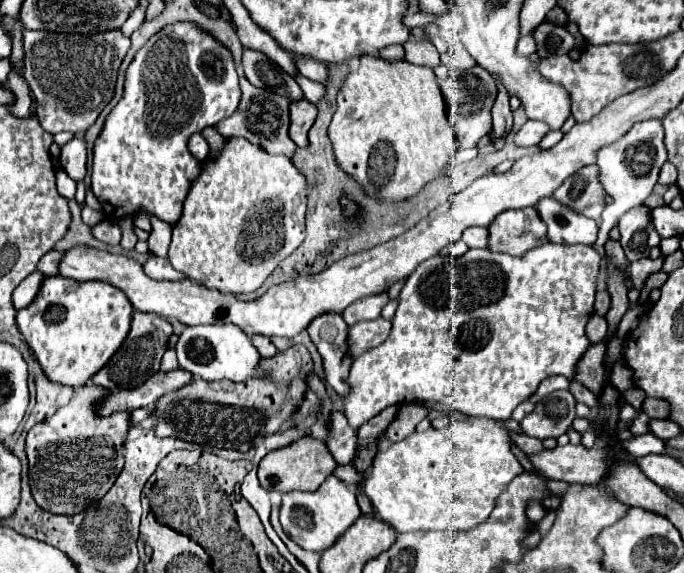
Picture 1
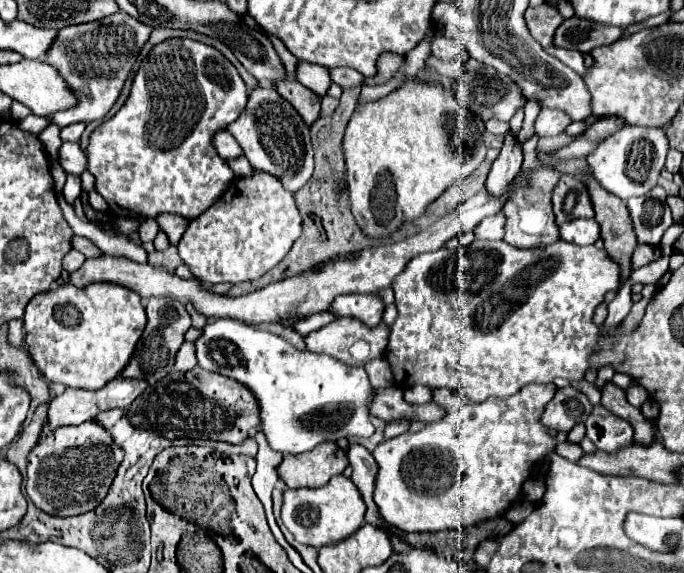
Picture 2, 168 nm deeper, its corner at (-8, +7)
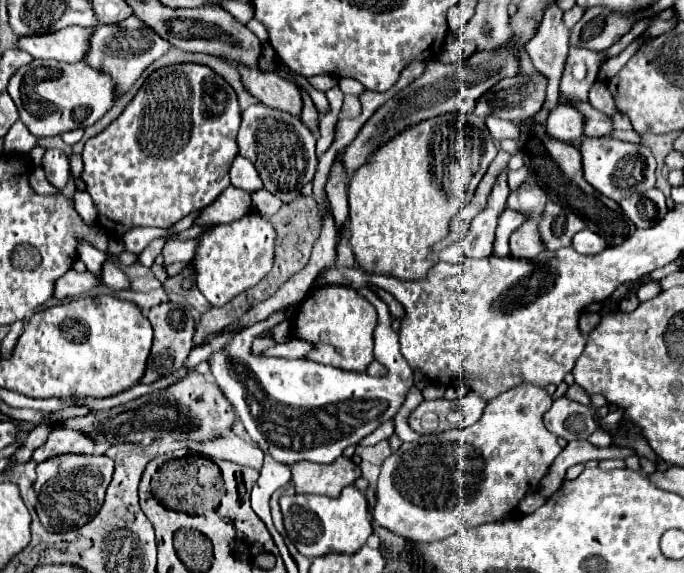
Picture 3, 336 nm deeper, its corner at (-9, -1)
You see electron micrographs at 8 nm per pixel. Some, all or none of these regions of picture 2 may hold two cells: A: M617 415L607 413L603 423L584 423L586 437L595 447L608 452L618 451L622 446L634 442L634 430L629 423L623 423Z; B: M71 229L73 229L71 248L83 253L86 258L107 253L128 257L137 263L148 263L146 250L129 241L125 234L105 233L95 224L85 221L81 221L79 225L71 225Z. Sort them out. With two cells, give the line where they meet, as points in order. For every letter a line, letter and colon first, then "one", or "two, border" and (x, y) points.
A: one
B: two, border (73, 234), (86, 236), (102, 252)

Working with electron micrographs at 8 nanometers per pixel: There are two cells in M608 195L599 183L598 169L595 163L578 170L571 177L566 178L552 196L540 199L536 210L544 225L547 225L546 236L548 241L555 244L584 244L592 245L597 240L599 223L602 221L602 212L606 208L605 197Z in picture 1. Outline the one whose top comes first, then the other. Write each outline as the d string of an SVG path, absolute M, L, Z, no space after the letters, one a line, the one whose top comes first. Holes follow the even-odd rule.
M595 163L578 170L566 178L561 186L553 192L553 199L583 217L601 223L602 212L606 208L605 197L608 195L599 183L598 169Z
M552 196L540 199L536 210L544 225L547 225L548 241L555 244L592 245L601 230L595 220L577 214Z

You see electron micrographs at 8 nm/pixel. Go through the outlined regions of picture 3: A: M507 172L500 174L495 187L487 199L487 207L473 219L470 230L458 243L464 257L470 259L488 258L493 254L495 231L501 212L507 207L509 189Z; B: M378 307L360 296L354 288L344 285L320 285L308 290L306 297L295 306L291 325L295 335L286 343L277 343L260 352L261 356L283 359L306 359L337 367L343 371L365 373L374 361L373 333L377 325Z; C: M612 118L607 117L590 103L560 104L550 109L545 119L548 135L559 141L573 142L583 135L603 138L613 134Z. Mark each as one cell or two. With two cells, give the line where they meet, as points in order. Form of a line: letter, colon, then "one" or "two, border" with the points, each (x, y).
A: one
B: two, border (293, 338), (306, 341), (311, 345), (311, 349), (305, 356)
C: two, border (571, 104), (586, 117), (583, 127), (584, 134)

